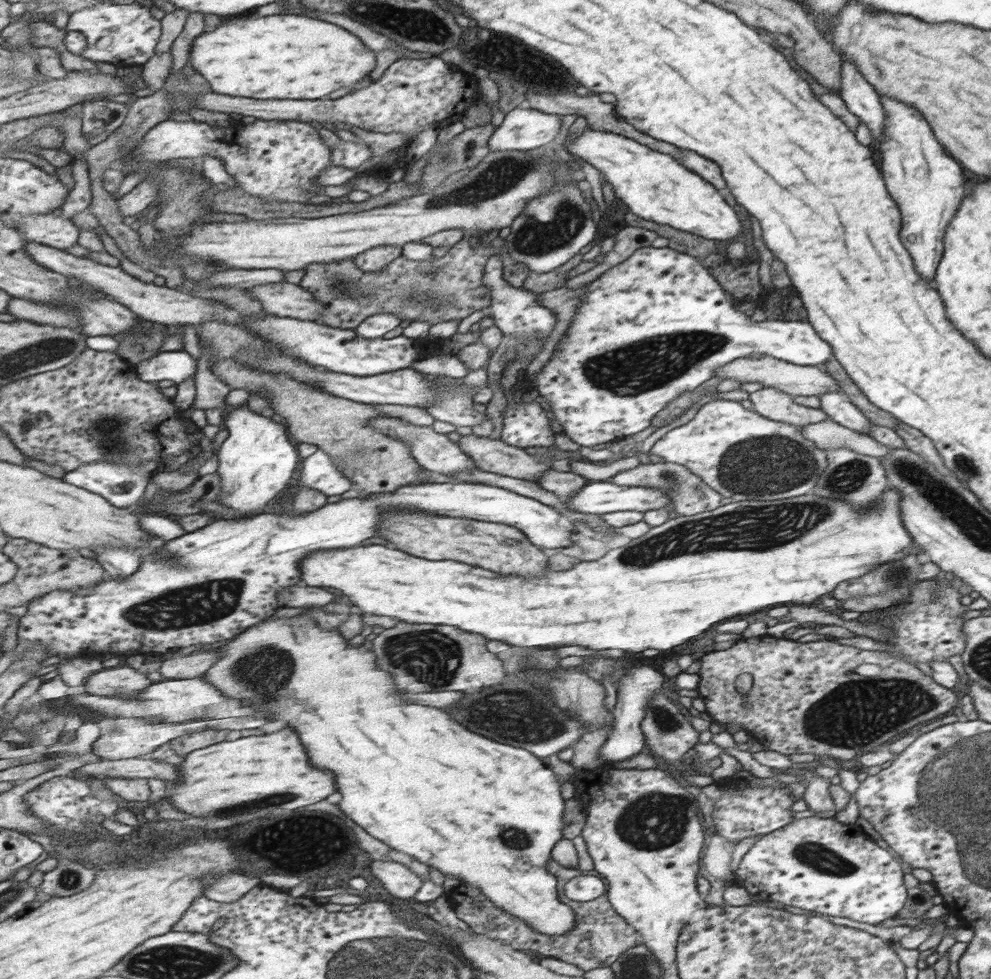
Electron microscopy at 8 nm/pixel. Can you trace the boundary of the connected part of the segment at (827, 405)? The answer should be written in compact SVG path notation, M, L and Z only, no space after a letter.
M840 391L828 392L821 394L819 398L821 403L819 410L826 412L826 415L833 422L844 426L844 428L854 430L854 432L870 436L870 420L866 418L864 412L851 404L845 394Z

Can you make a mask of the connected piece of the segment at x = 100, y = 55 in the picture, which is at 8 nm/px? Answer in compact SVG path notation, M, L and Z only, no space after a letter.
M134 2L132 4L100 3L90 8L76 11L69 16L66 31L84 32L88 37L89 49L84 51L84 58L96 63L113 65L143 65L157 56L163 37L162 19L154 18L152 10Z

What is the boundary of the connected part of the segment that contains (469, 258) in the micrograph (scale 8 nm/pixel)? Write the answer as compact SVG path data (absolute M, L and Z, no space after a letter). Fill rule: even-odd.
M466 234L441 258L432 255L427 260L416 261L400 255L378 272L363 271L354 259L332 264L314 263L306 269L300 284L327 306L323 322L344 330L357 330L364 319L386 312L395 314L402 321L428 322L431 325L449 320L461 321L491 306L493 294L485 287L484 278L486 262L492 255L504 257L503 279L508 284L519 289L524 286L528 265L518 262L508 252L505 244L482 247L478 237ZM434 282L438 282L438 290Z

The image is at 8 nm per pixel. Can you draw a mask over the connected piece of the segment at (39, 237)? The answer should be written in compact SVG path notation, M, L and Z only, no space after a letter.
M53 211L24 217L19 230L27 240L62 250L76 246L81 239L81 229L65 213L58 215L58 212Z

